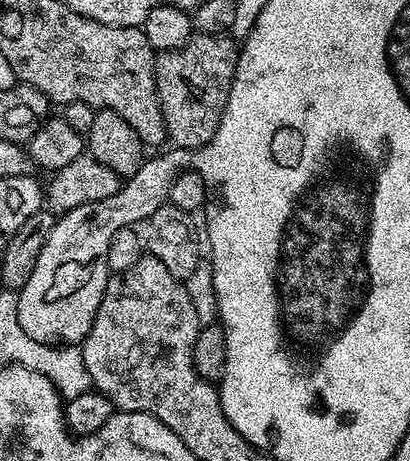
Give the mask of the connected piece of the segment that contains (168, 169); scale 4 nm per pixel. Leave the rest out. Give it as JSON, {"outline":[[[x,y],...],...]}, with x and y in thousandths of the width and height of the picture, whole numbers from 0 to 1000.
{"outline":[[[417,319],[410,332],[388,332],[380,341],[361,338],[351,347],[349,358],[322,384],[307,386],[305,397],[293,399],[285,423],[266,423],[266,432],[237,432],[237,440],[207,440],[198,449],[178,449],[178,458],[151,464],[137,477],[129,501],[120,501],[120,518],[110,518],[110,536],[100,536],[100,553],[90,562],[90,579],[80,579],[80,597],[71,597],[71,614],[61,614],[56,627],[44,629],[41,642],[46,655],[41,657],[41,692],[51,701],[54,714],[61,718],[61,727],[71,727],[71,735],[90,735],[90,744],[110,744],[112,748],[178,748],[200,742],[202,733],[210,731],[212,720],[222,716],[222,703],[227,692],[237,683],[237,666],[246,666],[246,640],[256,631],[261,620],[261,605],[266,599],[266,586],[261,581],[261,555],[266,553],[266,525],[276,521],[276,510],[283,501],[295,501],[312,492],[337,490],[341,484],[359,477],[363,466],[373,466],[378,447],[383,443],[383,430],[378,419],[390,419],[390,430],[415,430],[417,408],[422,397],[437,386],[437,377],[463,369],[476,356],[476,334],[463,323],[441,323],[434,319]]]}

